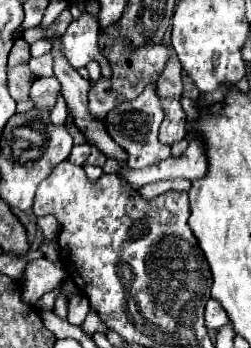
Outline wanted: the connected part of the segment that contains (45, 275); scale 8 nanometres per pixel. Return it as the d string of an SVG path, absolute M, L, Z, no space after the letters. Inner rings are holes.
M46 257L30 261L26 265L24 279L22 279L22 301L26 301L28 305L34 305L44 293L52 291L64 279L68 279L64 265L54 263Z

